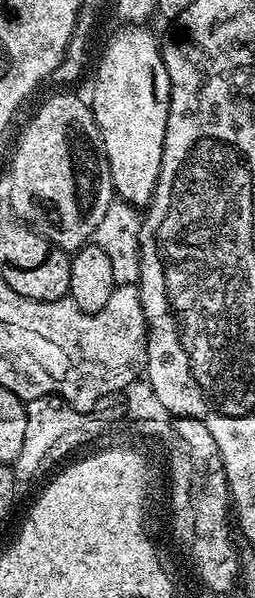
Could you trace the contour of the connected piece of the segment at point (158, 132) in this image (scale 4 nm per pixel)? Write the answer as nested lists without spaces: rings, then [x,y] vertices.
[[[124,25],[120,29],[121,31],[105,45],[104,52],[100,55],[90,106],[96,119],[96,127],[100,130],[100,146],[108,159],[113,192],[133,207],[144,209],[155,193],[156,178],[164,152],[168,116],[168,70],[164,67],[164,56],[158,46],[158,39],[156,43],[150,32],[143,31],[146,30],[143,26]]]

